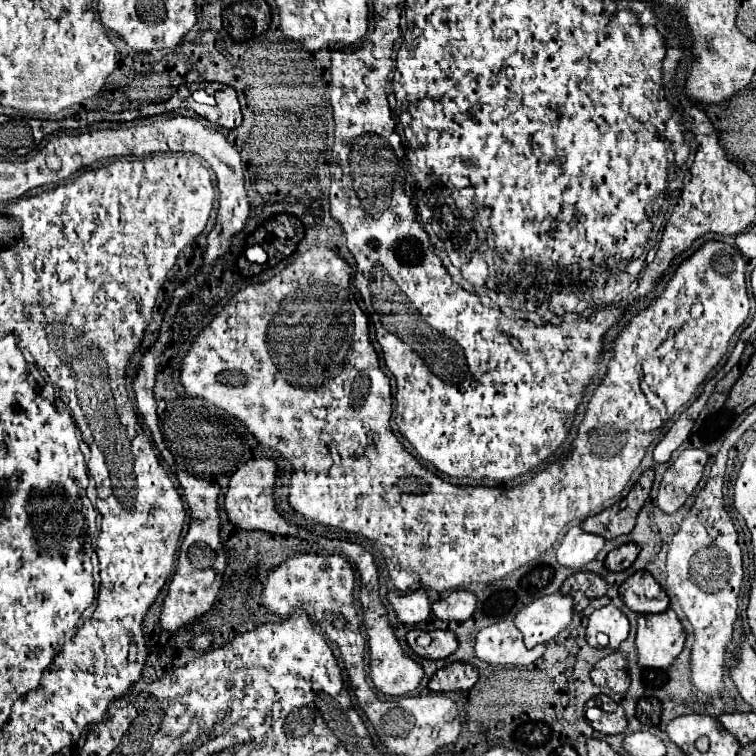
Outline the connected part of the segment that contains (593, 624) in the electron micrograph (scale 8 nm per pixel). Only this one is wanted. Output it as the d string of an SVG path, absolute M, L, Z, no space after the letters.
M606 605L592 613L586 639L592 647L616 649L628 637L628 631L630 631L628 617L620 609Z

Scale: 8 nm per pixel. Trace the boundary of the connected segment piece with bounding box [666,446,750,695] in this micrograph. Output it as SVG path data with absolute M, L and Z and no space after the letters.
M721 446L712 465L712 477L696 497L694 507L680 525L680 531L674 535L666 561L668 585L678 597L686 619L694 627L696 643L692 647L692 683L708 695L718 695L724 689L724 655L726 645L732 643L738 593L744 575L736 530L739 535L745 530L750 532L750 529L734 507L734 485L742 463L744 459L728 461L726 447Z

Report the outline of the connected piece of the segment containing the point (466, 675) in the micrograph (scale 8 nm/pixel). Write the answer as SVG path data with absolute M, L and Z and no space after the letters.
M452 663L436 671L436 675L430 679L428 687L436 693L448 693L448 691L464 691L474 687L478 681L478 669L468 663Z

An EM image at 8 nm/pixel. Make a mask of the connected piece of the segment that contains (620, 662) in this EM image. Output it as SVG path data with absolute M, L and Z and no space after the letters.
M614 651L594 665L590 677L600 687L608 687L614 693L626 693L630 685L628 661L620 651Z

